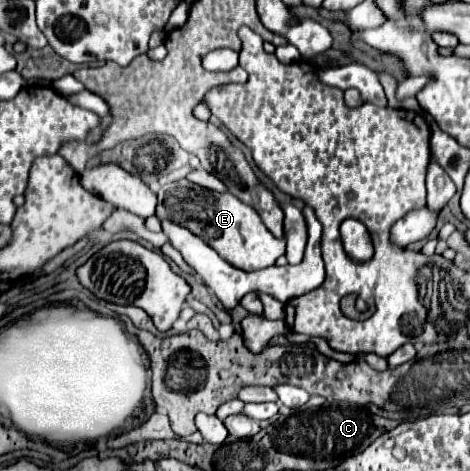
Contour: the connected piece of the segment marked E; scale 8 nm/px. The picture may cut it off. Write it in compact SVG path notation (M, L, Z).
M177 180L161 186L157 192L157 216L173 220L179 226L189 228L205 244L209 244L217 254L239 270L263 270L275 264L279 256L285 254L285 240L275 238L259 214L245 202L237 200L229 192L215 192L201 188L189 180Z

